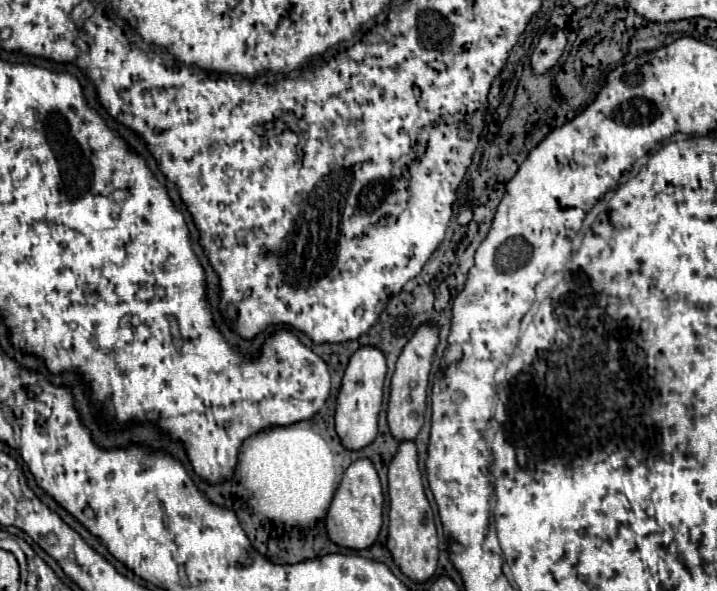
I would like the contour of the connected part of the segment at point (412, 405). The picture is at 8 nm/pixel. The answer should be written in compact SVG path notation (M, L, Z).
M420 326L416 330L416 336L412 336L412 340L404 346L398 362L396 362L396 370L392 374L390 380L390 400L388 400L388 410L386 410L386 418L388 418L388 426L390 426L390 434L398 440L414 440L418 430L422 428L424 422L424 412L426 412L426 386L428 386L428 370L432 364L432 356L434 356L434 348L438 344L438 332L436 326Z

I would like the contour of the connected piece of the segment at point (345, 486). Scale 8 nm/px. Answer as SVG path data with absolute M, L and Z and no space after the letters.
M366 458L352 462L348 466L348 470L344 472L342 482L336 490L336 496L326 514L328 538L334 544L352 548L352 550L370 548L374 544L374 540L378 538L378 532L382 526L382 504L384 504L382 486L380 486L380 478L378 478L372 462Z

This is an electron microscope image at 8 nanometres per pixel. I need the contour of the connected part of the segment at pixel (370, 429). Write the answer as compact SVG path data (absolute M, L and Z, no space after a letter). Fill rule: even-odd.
M366 346L352 354L342 378L336 398L336 434L346 450L360 450L368 446L378 434L378 412L382 408L382 386L386 376L386 358L374 348Z

